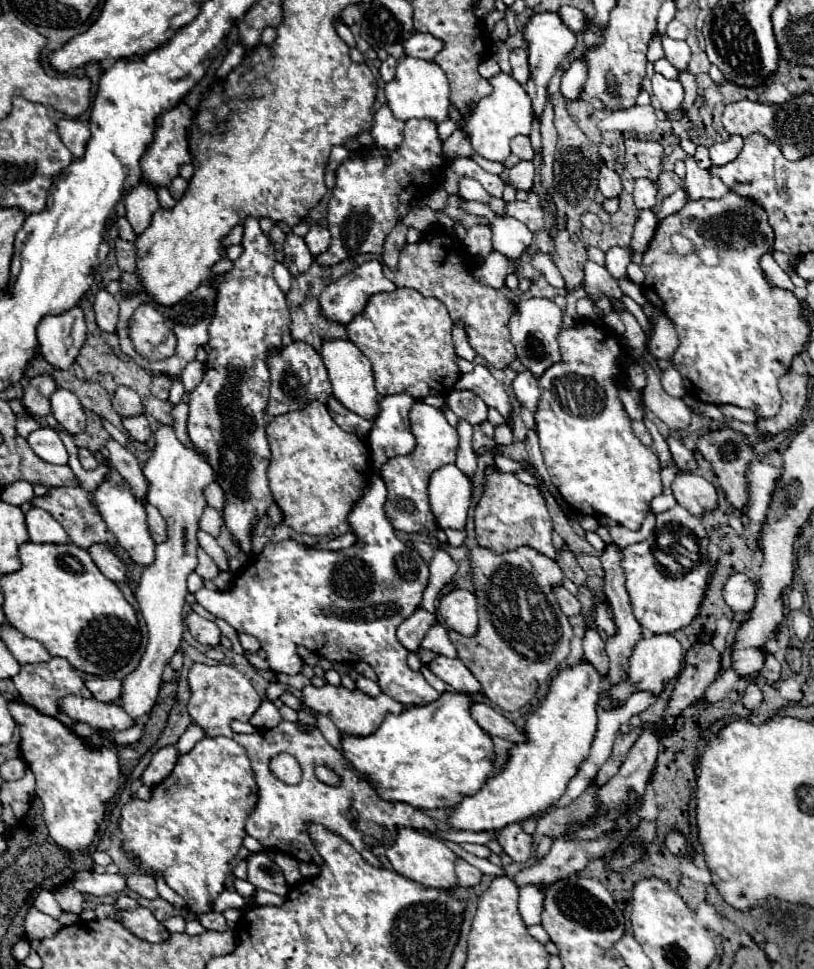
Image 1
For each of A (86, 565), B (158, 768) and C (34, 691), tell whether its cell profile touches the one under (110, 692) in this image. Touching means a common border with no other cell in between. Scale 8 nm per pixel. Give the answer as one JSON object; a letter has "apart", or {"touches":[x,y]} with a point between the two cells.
{"A":{"touches":[101,676]},"B":"apart","C":{"touches":[88,689]}}

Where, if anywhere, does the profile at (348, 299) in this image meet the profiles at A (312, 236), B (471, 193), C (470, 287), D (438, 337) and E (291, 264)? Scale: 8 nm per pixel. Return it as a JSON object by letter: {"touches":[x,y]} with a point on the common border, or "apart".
{"A":"apart","B":"apart","C":{"touches":[388,277]},"D":{"touches":[366,302]},"E":"apart"}

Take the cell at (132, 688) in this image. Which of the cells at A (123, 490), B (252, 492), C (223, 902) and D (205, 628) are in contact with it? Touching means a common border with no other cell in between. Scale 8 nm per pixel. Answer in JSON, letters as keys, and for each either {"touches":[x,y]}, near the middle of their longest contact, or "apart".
{"A":{"touches":[154,556]},"B":{"touches":[206,461]},"C":"apart","D":{"touches":[183,622]}}

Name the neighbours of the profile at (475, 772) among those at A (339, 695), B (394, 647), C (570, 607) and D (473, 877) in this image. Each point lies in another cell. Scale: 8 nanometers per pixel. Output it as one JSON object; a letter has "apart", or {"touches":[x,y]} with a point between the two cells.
{"A":{"touches":[376,728]},"B":{"touches":[425,703]},"C":"apart","D":"apart"}

